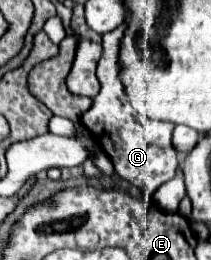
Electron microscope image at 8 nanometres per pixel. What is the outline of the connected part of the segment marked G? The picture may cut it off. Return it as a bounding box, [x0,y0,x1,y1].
[80,22,178,204]

